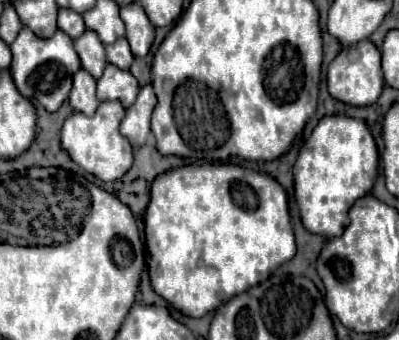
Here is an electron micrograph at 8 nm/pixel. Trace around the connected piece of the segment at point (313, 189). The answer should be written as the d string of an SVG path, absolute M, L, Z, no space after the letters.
M331 115L323 117L313 129L295 161L295 199L301 211L303 227L323 237L339 237L349 225L351 205L367 195L377 177L377 145L365 121Z

